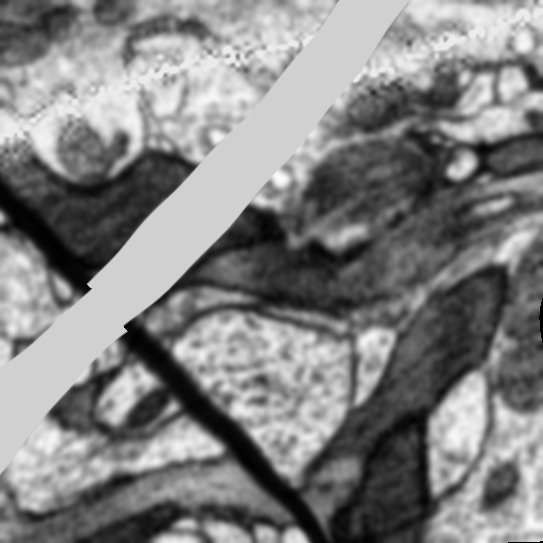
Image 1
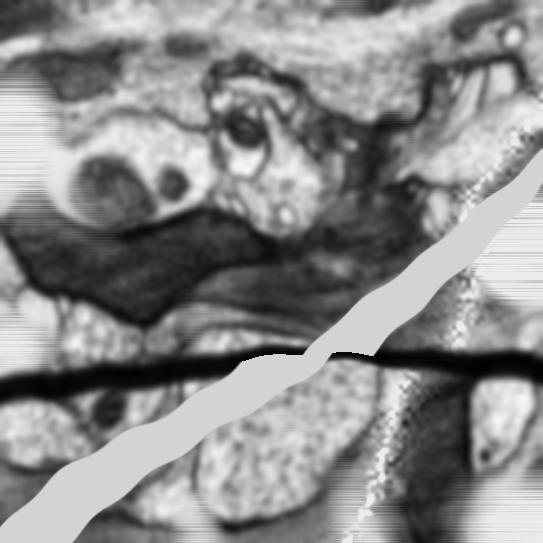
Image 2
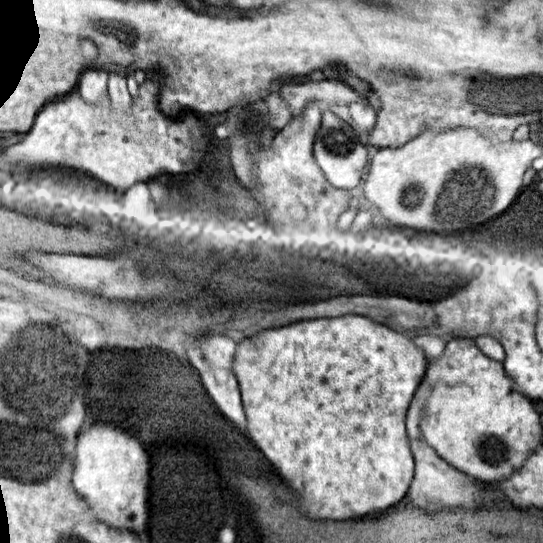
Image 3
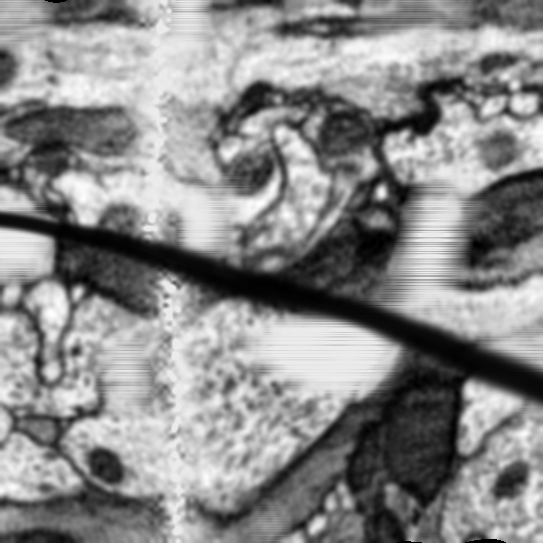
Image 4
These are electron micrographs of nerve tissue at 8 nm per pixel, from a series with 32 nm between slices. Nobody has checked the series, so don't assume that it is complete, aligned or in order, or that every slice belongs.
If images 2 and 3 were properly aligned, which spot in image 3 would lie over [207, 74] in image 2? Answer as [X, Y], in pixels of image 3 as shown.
[377, 95]

